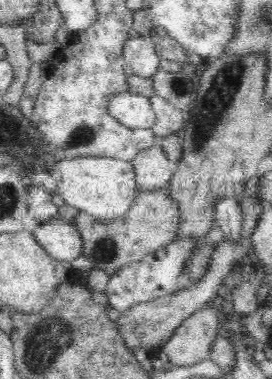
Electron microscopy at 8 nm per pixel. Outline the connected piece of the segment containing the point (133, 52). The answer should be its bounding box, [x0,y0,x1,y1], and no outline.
[122,35,161,77]

